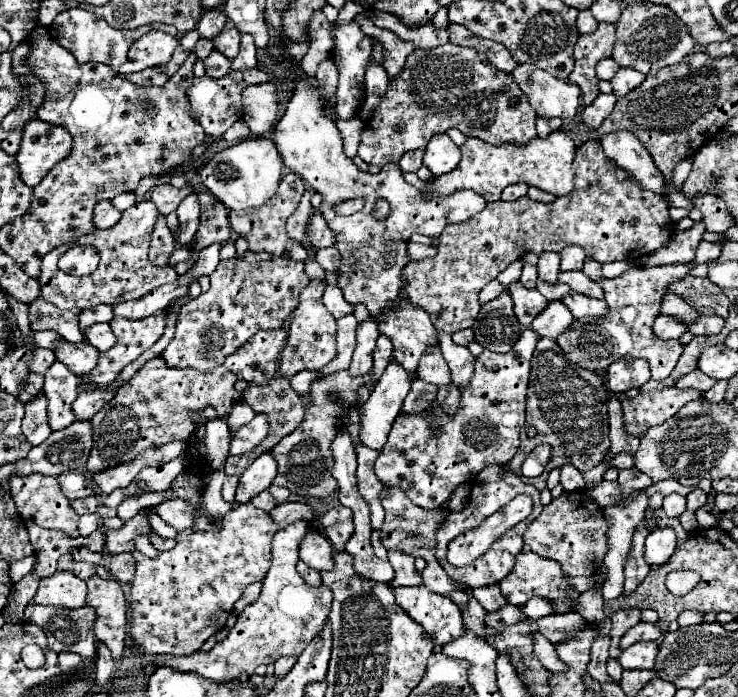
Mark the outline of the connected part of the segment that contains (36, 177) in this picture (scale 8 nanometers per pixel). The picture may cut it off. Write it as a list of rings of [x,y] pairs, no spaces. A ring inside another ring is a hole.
[[[29,120],[23,130],[21,150],[17,152],[21,180],[25,184],[37,186],[49,170],[65,160],[73,148],[73,138],[67,128],[45,124],[43,120]]]

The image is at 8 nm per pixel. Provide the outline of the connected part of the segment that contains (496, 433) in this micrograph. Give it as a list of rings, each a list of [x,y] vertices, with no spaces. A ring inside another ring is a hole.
[[[525,330],[507,354],[483,350],[475,362],[473,380],[461,392],[461,406],[453,418],[437,402],[433,404],[435,418],[431,422],[421,414],[397,416],[387,444],[375,460],[375,474],[383,486],[401,488],[413,504],[433,510],[443,506],[459,484],[473,480],[485,464],[507,464],[519,448],[519,432],[525,424],[525,390],[537,340],[539,336],[533,330]]]

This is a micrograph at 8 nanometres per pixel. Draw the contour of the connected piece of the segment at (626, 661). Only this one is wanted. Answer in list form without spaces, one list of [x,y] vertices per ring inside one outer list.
[[[637,642],[633,646],[629,646],[627,650],[621,652],[619,656],[619,664],[627,670],[635,670],[635,668],[645,668],[645,670],[655,670],[655,658],[659,652],[659,644],[657,642]]]

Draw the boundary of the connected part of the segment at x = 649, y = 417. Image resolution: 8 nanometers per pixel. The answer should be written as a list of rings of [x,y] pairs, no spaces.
[[[663,388],[655,394],[639,394],[637,398],[623,400],[623,418],[625,424],[635,428],[637,432],[629,432],[633,436],[641,436],[641,430],[649,426],[663,424],[673,414],[677,414],[687,402],[701,398],[701,392],[695,388],[679,390],[679,388]]]

